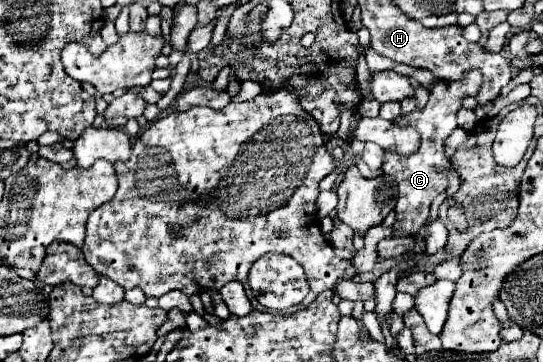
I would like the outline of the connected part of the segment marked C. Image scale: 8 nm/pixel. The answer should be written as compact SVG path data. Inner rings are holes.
M470 73L464 77L464 81L440 81L436 87L430 89L428 103L424 107L418 107L410 113L404 113L394 119L396 125L412 127L420 133L420 149L412 155L398 155L392 151L384 153L382 171L396 175L398 183L398 203L396 203L396 223L392 225L394 237L414 237L424 227L430 211L432 199L448 187L448 179L444 173L440 173L442 167L450 167L450 161L446 157L446 137L456 129L456 111L460 109L460 99L466 95L472 95L478 91L478 85L482 83L480 73Z

